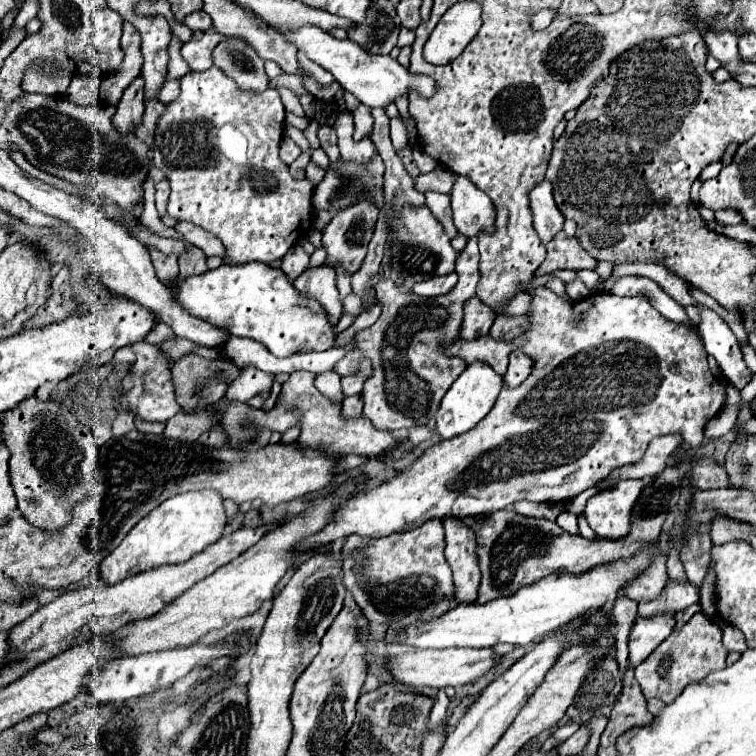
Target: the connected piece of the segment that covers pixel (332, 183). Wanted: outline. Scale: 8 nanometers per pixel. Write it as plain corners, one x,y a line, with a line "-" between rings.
375,153
365,163
353,163
353,161
339,159
337,163
331,163
327,167
323,181
315,187
313,205
317,211
343,211
343,209
347,209
347,207
351,207
363,199
369,199
381,211
385,205
383,173
385,173
385,165
383,165
379,153

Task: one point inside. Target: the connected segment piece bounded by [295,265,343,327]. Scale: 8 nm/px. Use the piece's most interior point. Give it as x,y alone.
319,284

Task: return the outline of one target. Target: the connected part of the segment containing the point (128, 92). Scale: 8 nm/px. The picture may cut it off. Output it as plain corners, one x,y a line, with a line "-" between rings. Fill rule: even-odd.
135,77
131,81
131,85
123,91
123,97
117,105
117,113
113,117
113,123
117,125
117,129
121,129
121,133
127,133
129,129
133,129
135,125
141,123
143,117
143,77

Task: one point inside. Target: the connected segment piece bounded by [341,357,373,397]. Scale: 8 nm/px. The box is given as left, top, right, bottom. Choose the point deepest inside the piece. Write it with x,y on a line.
352,384

